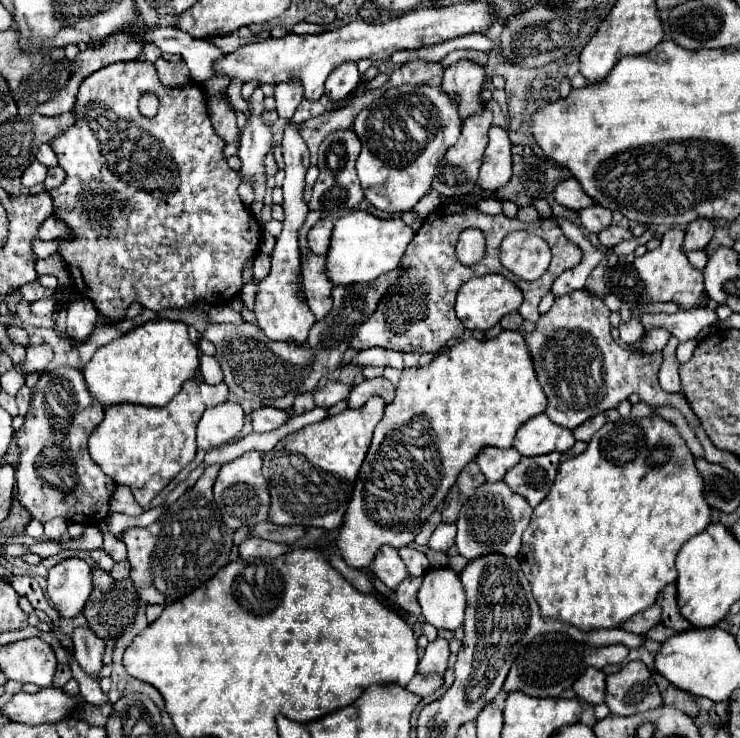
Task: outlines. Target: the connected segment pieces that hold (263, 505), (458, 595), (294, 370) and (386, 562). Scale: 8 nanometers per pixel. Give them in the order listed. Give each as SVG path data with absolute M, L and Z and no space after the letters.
M247 451L241 457L233 459L231 463L223 465L219 471L219 477L215 481L215 503L223 515L225 525L231 529L239 527L255 527L257 523L267 521L269 513L269 491L267 491L267 479L261 473L261 451Z
M449 567L429 569L423 575L423 585L417 593L423 617L437 629L451 629L463 625L465 591L459 575Z
M395 269L393 273L381 275L375 281L335 287L331 291L333 309L323 321L317 321L313 325L309 341L305 341L305 345L297 345L295 341L271 341L253 323L209 325L203 337L207 337L215 345L215 359L223 369L229 391L245 401L261 401L263 405L289 409L297 395L315 391L317 383L339 367L355 329L361 327L373 315L379 299L399 275L401 271Z
M383 545L373 561L373 573L389 587L389 589L395 589L409 573L407 573L407 567L405 563L401 561L399 553L395 547L389 547L389 545Z

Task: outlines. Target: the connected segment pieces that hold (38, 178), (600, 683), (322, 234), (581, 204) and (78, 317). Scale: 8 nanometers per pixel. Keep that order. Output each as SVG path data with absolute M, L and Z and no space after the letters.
M33 161L33 163L25 169L25 173L21 175L21 185L33 187L33 185L37 185L37 183L43 183L43 181L45 181L45 175L47 175L47 167L45 167L43 163L39 163L39 161Z
M589 667L575 683L573 683L573 691L577 693L579 699L587 701L587 703L603 703L605 699L605 673L601 669L593 669Z
M321 219L317 221L309 233L307 233L307 243L309 243L309 249L321 257L325 257L327 253L327 247L329 247L329 239L331 239L331 229L333 229L333 223L329 219Z
M573 177L561 181L561 183L555 187L553 197L555 197L555 201L557 201L559 205L563 205L563 207L567 207L567 209L575 209L575 211L593 205L593 199L585 195L585 191L581 189L581 185L579 185Z
M83 297L79 301L73 301L67 307L67 335L75 341L87 339L91 329L97 323L97 309L89 297Z

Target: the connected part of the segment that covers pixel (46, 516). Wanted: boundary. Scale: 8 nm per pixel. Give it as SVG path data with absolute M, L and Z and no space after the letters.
M65 365L39 377L25 425L15 433L21 455L15 471L17 499L33 519L47 523L53 517L65 517L81 525L99 525L107 517L109 499L117 485L87 451L87 439L101 419L101 403L89 393L81 369Z

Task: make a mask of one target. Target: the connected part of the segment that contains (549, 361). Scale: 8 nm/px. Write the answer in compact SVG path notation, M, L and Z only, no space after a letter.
M573 291L569 295L555 297L553 307L539 317L535 331L525 335L525 343L529 347L539 385L547 395L545 415L561 427L575 429L593 415L615 409L631 393L639 393L641 399L653 407L677 407L687 417L697 437L707 437L683 395L673 395L659 387L657 373L663 355L631 353L619 343L615 343L611 337L609 313L611 311L607 309L607 305L601 303L601 299L597 299L589 291Z

